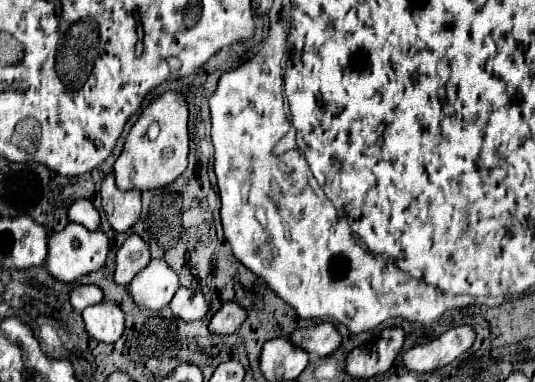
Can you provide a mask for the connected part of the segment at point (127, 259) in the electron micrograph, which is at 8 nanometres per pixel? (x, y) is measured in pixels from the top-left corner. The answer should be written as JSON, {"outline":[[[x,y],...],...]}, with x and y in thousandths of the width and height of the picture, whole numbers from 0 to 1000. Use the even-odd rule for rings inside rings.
{"outline":[[[245,610],[237,631],[219,657],[219,699],[215,699],[215,736],[222,746],[241,746],[241,736],[282,683],[279,636],[256,615]]]}

